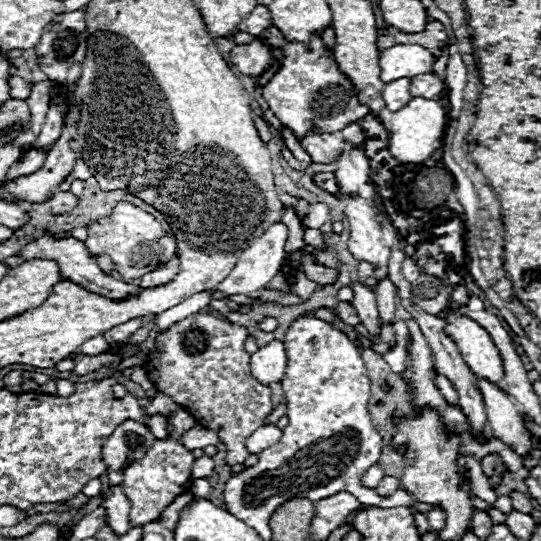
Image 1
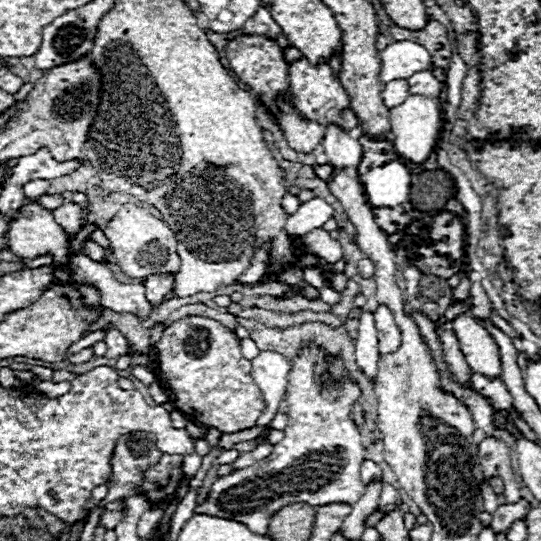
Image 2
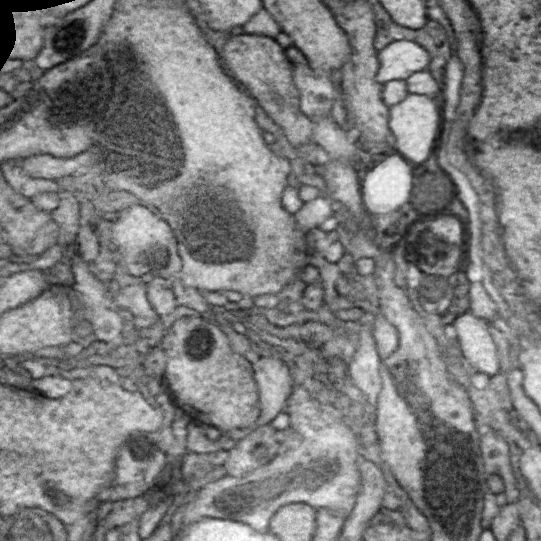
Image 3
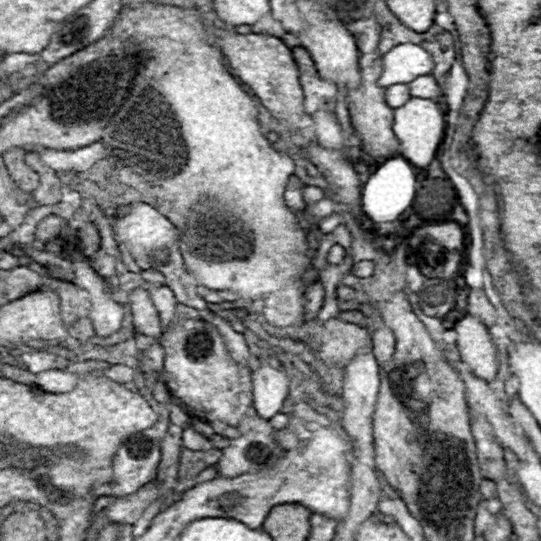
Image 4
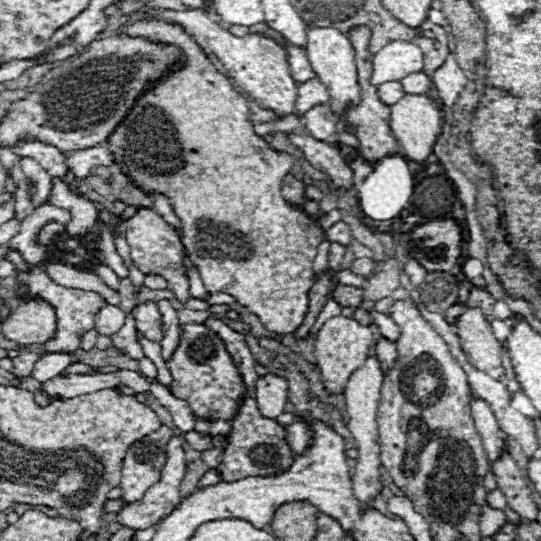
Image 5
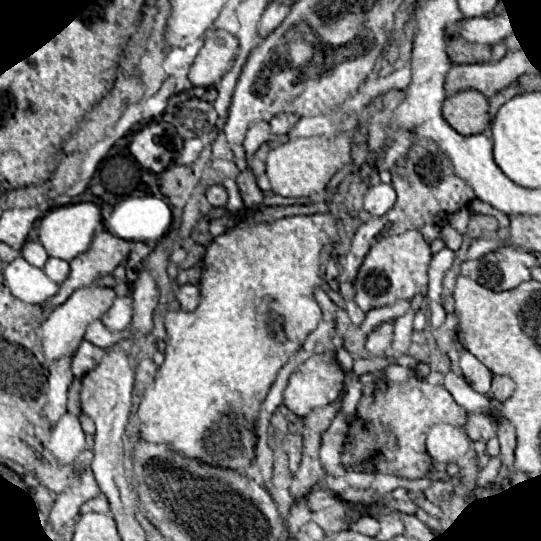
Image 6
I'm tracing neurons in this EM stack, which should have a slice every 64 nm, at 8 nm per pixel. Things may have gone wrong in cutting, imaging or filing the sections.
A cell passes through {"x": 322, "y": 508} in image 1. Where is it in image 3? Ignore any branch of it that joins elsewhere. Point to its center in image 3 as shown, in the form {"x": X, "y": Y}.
{"x": 329, "y": 521}

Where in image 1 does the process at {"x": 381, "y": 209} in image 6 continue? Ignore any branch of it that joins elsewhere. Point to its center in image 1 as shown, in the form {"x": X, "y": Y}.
{"x": 268, "y": 365}

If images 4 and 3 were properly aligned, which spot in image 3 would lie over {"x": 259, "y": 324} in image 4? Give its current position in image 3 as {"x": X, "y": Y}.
{"x": 260, "y": 324}

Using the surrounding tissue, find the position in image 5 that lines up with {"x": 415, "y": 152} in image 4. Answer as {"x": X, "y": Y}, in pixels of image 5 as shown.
{"x": 412, "y": 148}

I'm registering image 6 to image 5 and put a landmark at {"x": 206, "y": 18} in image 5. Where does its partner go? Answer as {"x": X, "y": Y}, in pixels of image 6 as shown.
{"x": 95, "y": 463}

